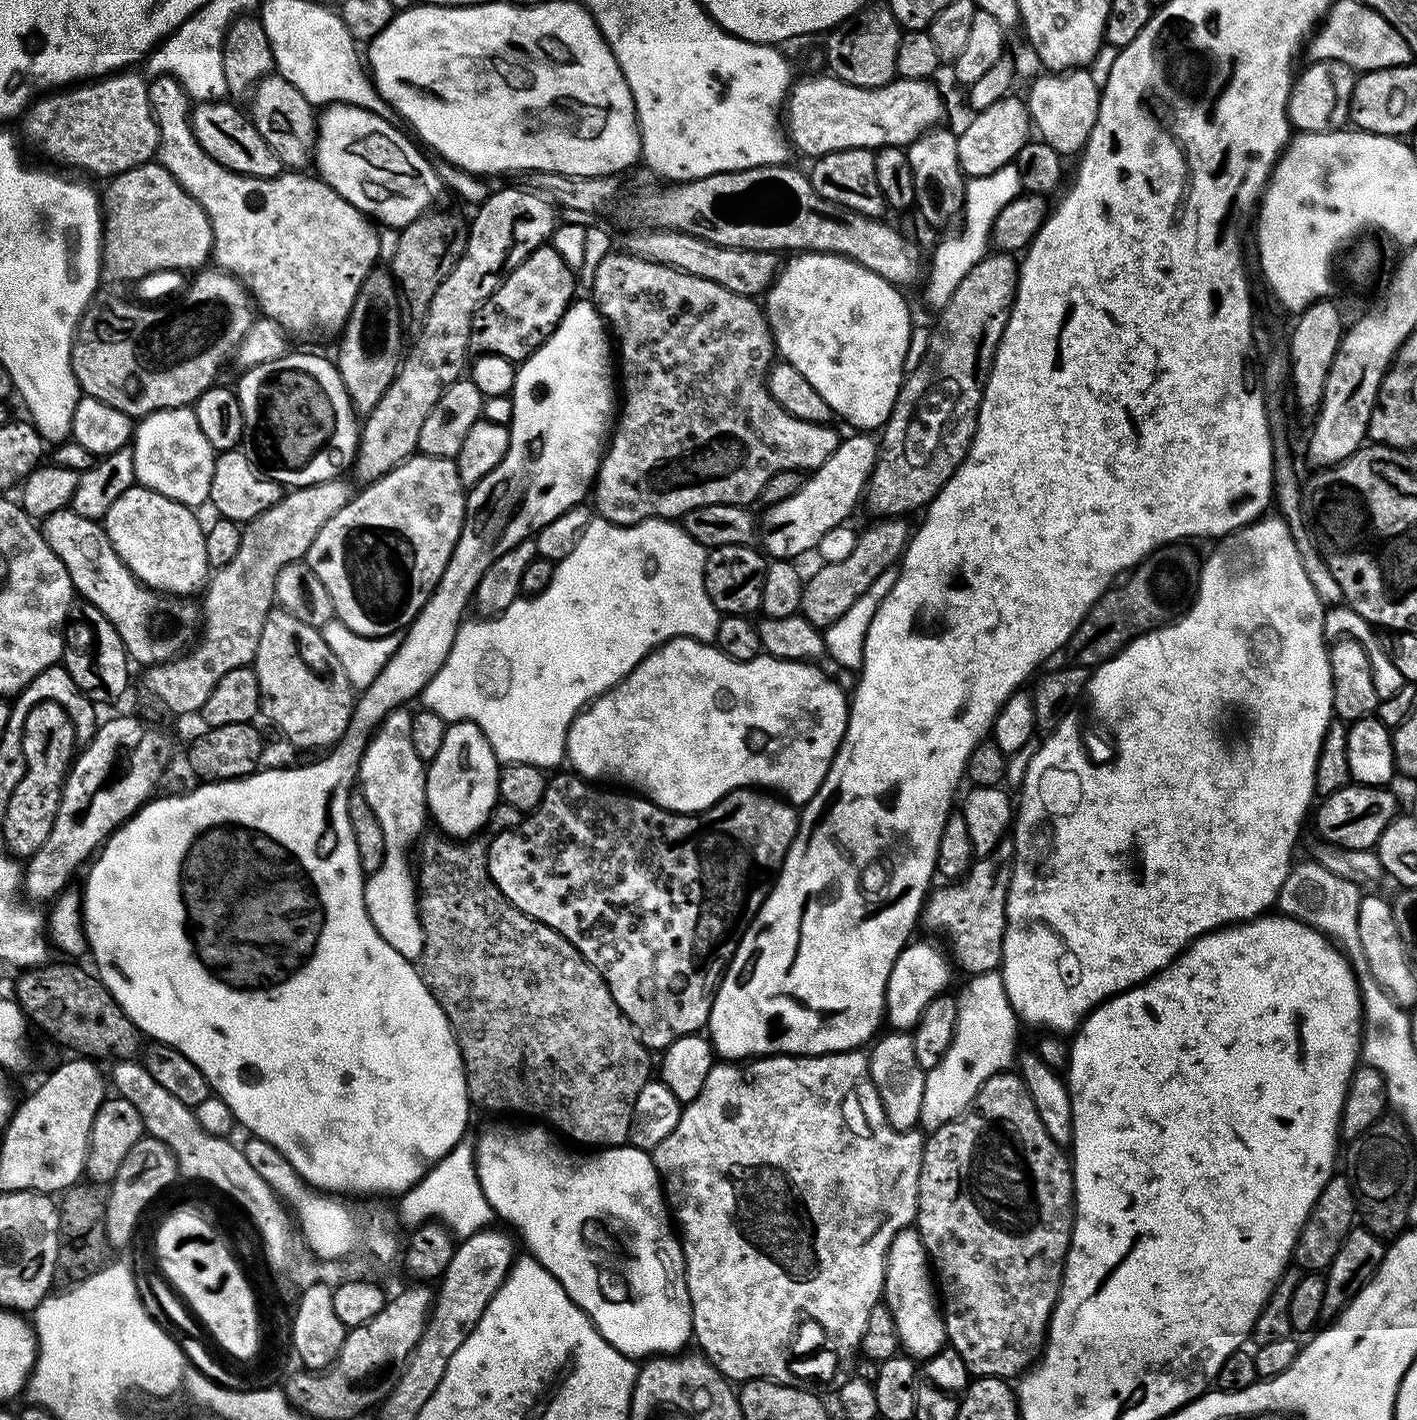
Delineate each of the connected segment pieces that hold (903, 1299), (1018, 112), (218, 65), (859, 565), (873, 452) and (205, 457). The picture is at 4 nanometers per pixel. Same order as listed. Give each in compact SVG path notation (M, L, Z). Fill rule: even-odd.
M912 1226L896 1233L891 1237L889 1244L892 1245L889 1246L888 1252L886 1251L882 1300L896 1324L899 1347L907 1355L923 1362L946 1347L946 1340L944 1340L946 1321L942 1315L941 1305L938 1303L937 1293L934 1291L928 1252L924 1248L920 1233Z
M1009 94L998 102L977 111L970 124L960 132L957 158L960 169L967 177L989 176L995 170L1007 167L1025 147L1032 135L1031 116L1027 103L1016 94Z
M203 7L188 17L171 36L167 37L166 42L159 45L155 53L159 71L176 77L184 85L185 92L196 102L216 102L223 97L220 95L228 92L228 84L222 75L224 34L234 18L226 8L210 13L208 11L207 7Z
M881 519L879 521L881 524L866 529L857 538L852 553L845 560L840 560L837 564L824 564L812 577L807 577L806 583L803 585L802 612L809 624L827 626L835 623L838 617L836 596L848 596L848 592L856 592L856 588L860 588L860 584L865 584L868 588L880 572L897 563L898 557L903 553L910 539L910 527L908 528L907 522L902 519ZM832 576L840 576L840 580L836 580L836 584L844 584L844 580L848 580L848 584L852 584L852 588L832 588Z
M856 434L853 440L841 439L834 454L805 479L802 490L764 510L762 548L769 557L792 560L810 551L853 512L877 461L877 441L868 436L871 435Z
M191 407L163 408L160 412L148 413L135 425L134 439L130 447L136 478L143 487L193 510L199 509L199 504L209 503L210 478L214 478L214 466L218 453L210 446L210 442L206 442L206 434L202 434L202 426L198 426L198 418Z

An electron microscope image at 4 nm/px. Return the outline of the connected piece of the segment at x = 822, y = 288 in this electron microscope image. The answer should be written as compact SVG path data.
M811 250L801 251L788 265L779 269L778 275L771 281L772 289L768 292L768 304L766 303L766 315L768 317L768 325L772 327L772 339L776 342L777 353L782 357L783 363L794 366L794 370L798 370L798 374L802 374L806 378L806 382L810 382L810 386L814 386L814 390L818 390L818 394L822 394L822 398L826 398L826 402L830 406L830 410L837 416L841 416L848 424L853 424L856 430L872 430L868 428L875 428L880 430L888 422L890 418L892 407L894 406L898 394L900 393L900 386L904 383L904 377L906 375L906 367L904 363L908 360L908 347L912 344L912 316L908 313L908 304L904 301L905 293L901 289L897 288L895 284L890 283L886 278L882 278L878 274L874 274L868 268L863 268L857 260L850 260L847 256L837 256L834 252L813 252Z

